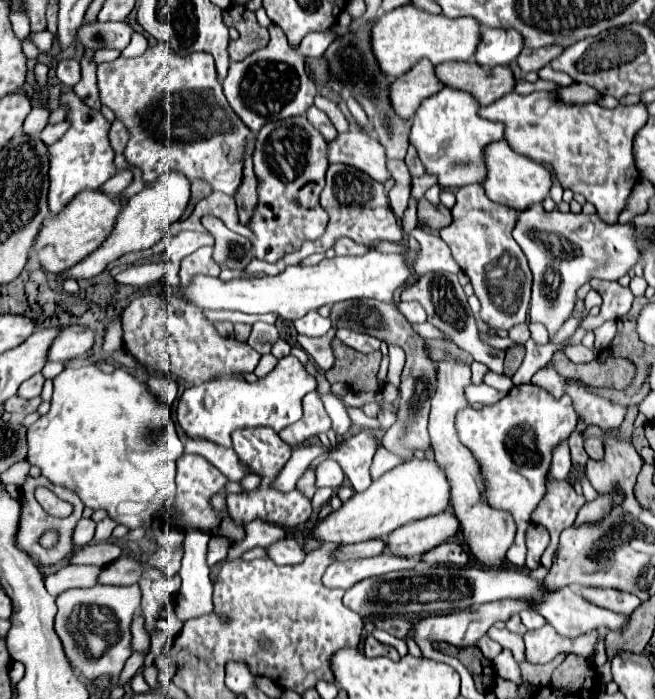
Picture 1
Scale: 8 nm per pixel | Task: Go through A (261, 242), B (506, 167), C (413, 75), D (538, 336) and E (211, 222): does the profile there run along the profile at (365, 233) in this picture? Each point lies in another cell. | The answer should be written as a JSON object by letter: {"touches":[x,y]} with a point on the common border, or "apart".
{"A":{"touches":[321,205]},"B":"apart","C":"apart","D":"apart","E":{"touches":[247,265]}}

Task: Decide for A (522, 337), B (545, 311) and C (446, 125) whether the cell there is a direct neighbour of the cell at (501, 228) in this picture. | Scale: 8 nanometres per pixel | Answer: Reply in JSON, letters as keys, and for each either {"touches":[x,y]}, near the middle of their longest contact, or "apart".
{"A":{"touches":[517,325]},"B":{"touches":[526,260]},"C":{"touches":[468,185]}}

